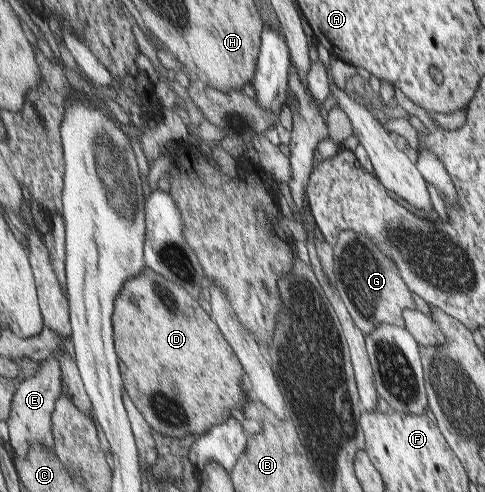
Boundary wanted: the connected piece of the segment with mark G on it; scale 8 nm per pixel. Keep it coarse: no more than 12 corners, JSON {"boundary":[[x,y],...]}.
{"boundary":[[339,232],[336,288],[355,326],[404,327],[414,309],[395,264]]}

